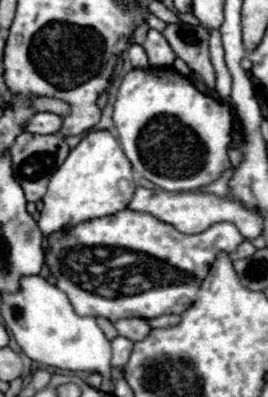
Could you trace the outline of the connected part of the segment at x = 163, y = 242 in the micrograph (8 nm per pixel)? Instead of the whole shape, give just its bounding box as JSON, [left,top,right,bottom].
[45,209,243,321]

